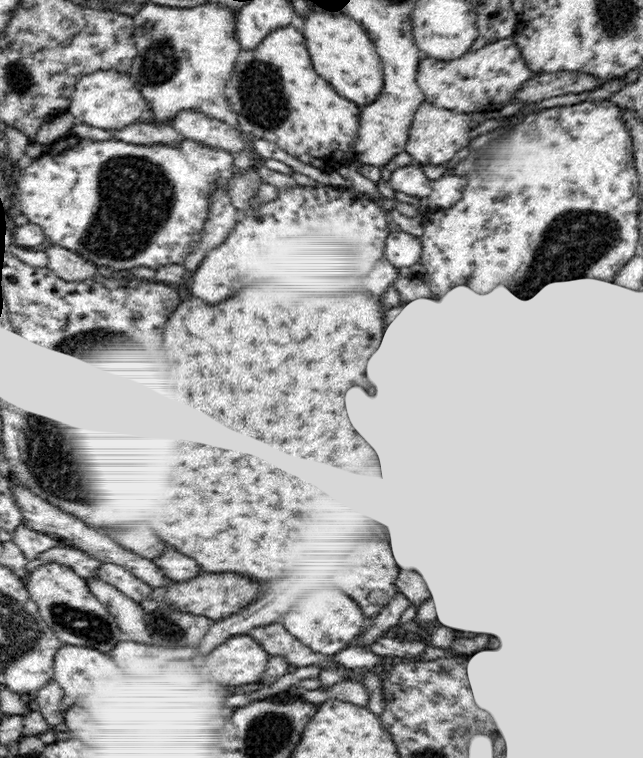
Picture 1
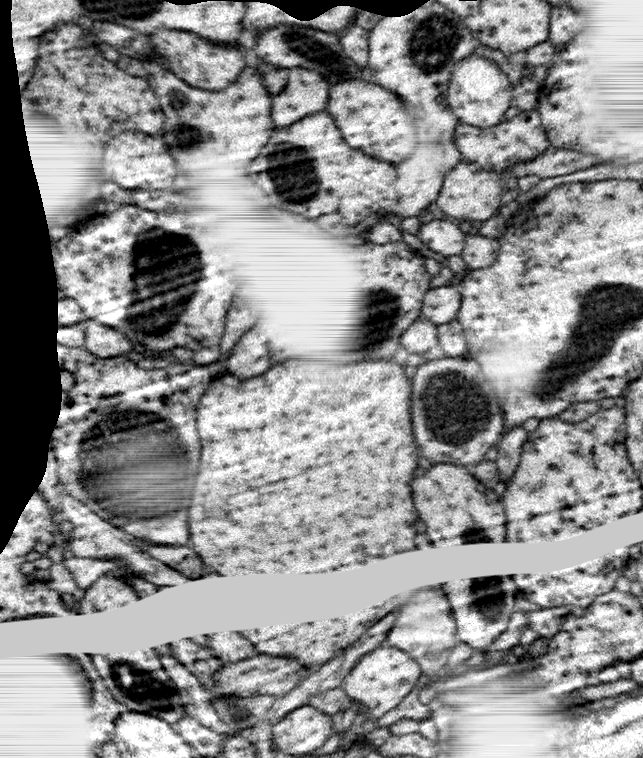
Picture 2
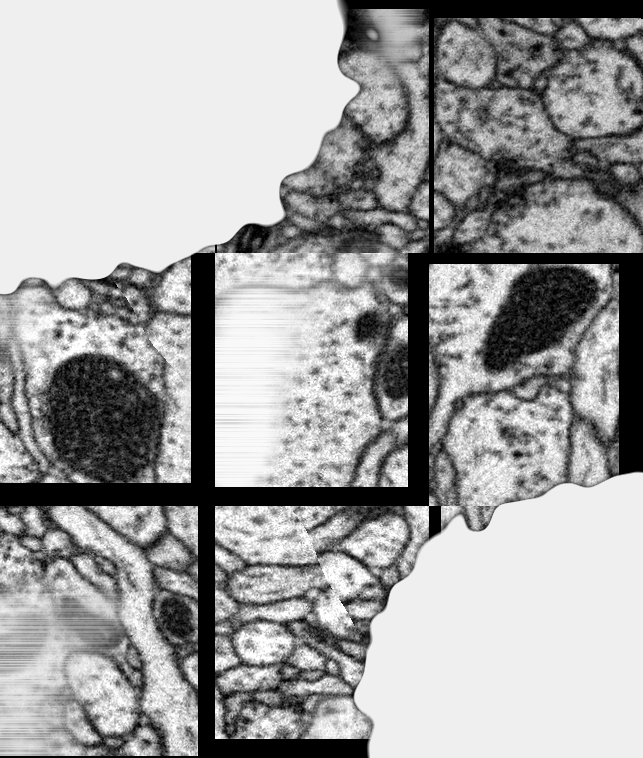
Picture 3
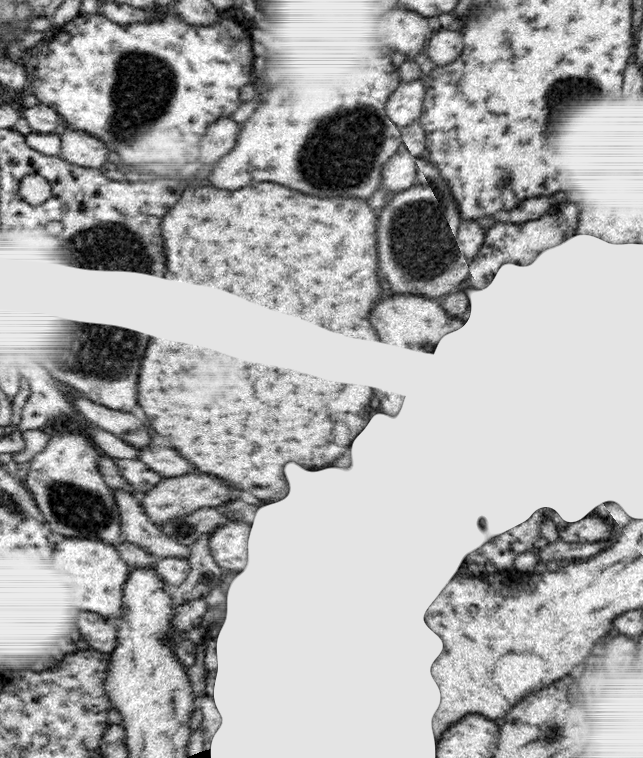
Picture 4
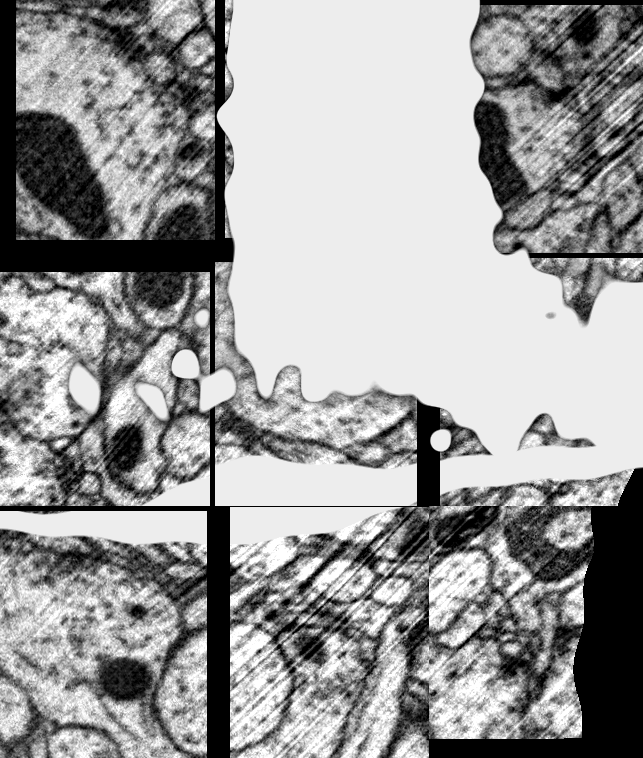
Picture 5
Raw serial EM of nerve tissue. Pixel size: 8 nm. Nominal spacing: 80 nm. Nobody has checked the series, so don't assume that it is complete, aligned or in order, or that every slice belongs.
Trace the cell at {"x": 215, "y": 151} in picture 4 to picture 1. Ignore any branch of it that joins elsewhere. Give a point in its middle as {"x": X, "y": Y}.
{"x": 224, "y": 218}

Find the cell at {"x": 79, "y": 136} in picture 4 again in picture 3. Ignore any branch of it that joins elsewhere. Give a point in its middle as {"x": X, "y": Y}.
{"x": 69, "y": 292}

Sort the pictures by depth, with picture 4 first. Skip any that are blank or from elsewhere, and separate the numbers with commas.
4, 2, 1, 5, 3

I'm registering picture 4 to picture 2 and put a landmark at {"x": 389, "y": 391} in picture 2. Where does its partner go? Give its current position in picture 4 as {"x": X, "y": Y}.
{"x": 361, "y": 224}

